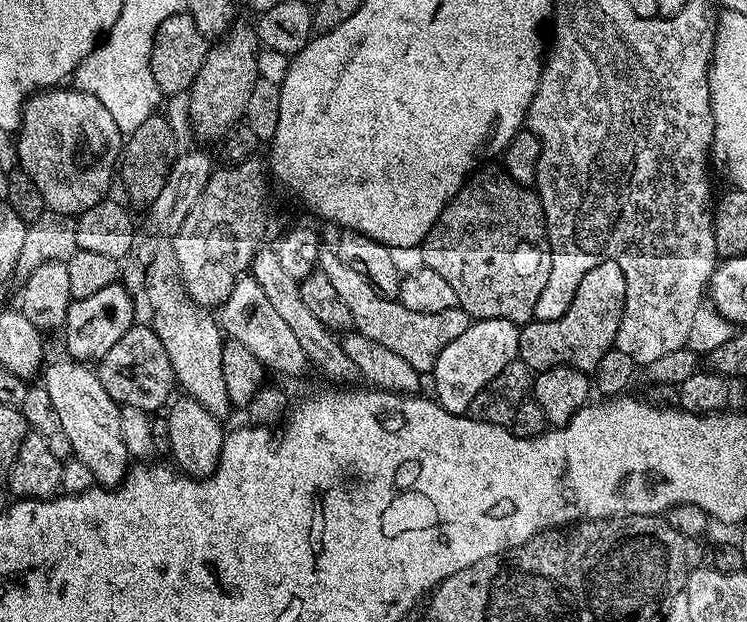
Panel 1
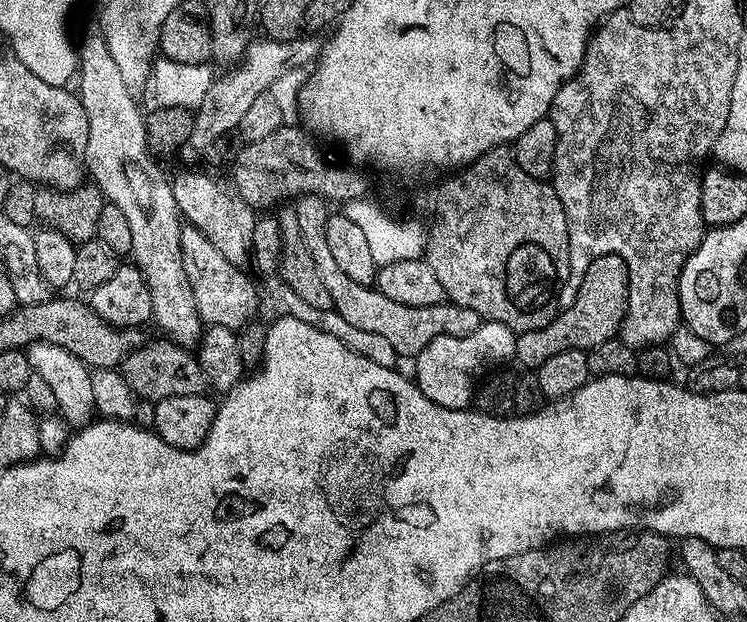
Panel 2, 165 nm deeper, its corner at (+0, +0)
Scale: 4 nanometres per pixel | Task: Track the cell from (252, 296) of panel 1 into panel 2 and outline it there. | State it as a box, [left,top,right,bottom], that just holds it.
[180,223,257,330]

